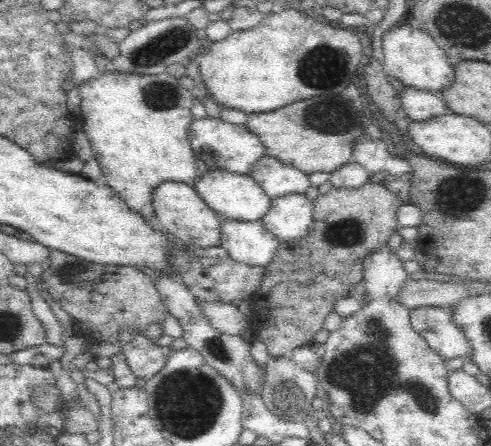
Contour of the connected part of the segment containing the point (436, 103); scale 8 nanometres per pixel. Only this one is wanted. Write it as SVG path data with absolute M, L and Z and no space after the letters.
M405 87L399 94L406 120L422 122L430 118L453 114L440 95Z

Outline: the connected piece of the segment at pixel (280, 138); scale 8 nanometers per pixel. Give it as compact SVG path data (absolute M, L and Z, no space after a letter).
M318 95L277 108L272 112L246 114L246 128L258 135L268 155L294 165L306 175L312 172L333 173L353 161L352 148L362 136L354 106L338 95Z

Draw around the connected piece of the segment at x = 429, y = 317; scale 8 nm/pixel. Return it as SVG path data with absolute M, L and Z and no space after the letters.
M421 306L410 309L413 330L442 360L462 358L467 361L474 354L474 345L462 328L453 322L448 307Z

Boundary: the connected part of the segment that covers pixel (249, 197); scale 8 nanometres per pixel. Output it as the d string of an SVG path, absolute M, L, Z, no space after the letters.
M208 169L208 172L200 176L194 188L211 210L214 210L222 219L236 221L236 223L261 222L269 214L273 202L250 175L234 175L227 170Z

